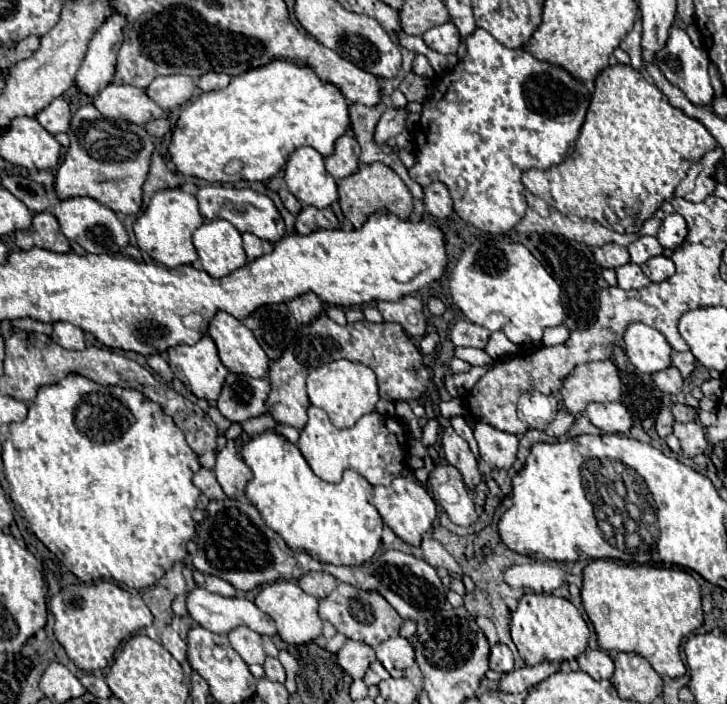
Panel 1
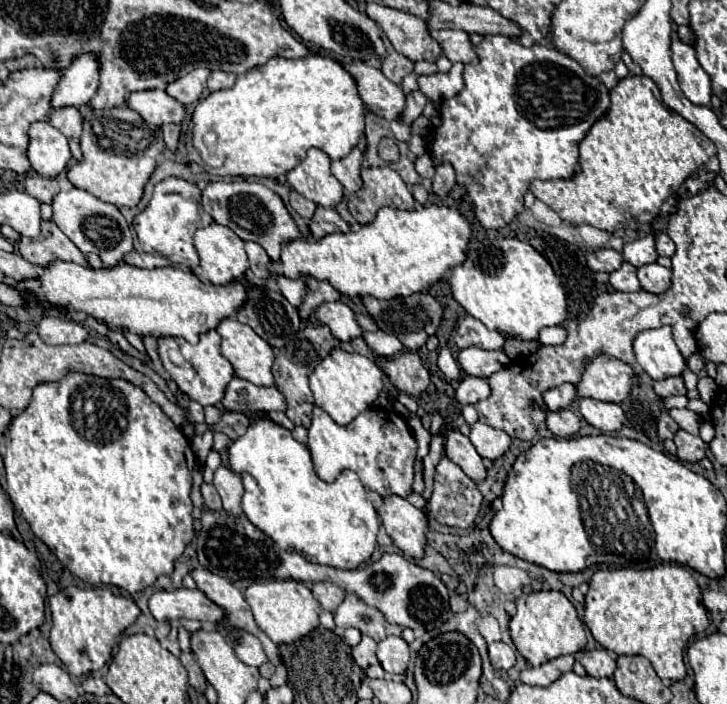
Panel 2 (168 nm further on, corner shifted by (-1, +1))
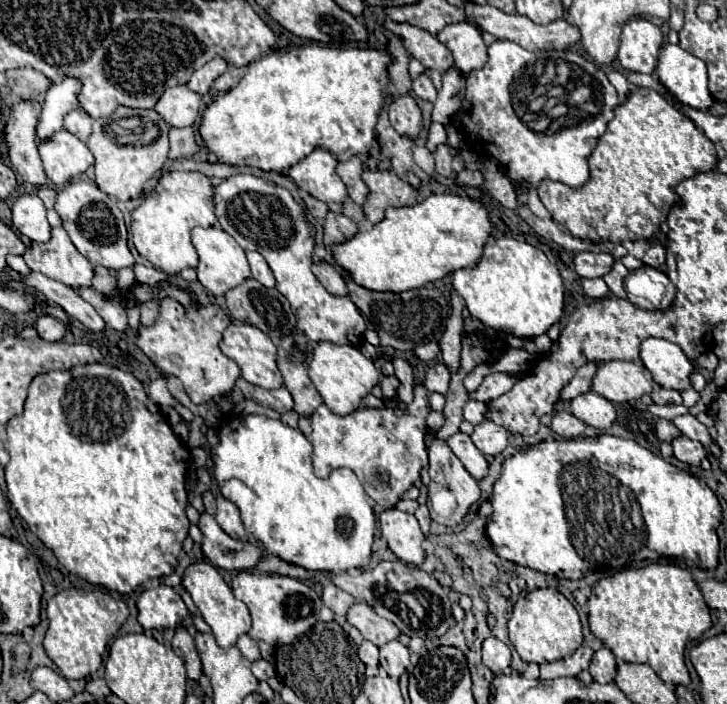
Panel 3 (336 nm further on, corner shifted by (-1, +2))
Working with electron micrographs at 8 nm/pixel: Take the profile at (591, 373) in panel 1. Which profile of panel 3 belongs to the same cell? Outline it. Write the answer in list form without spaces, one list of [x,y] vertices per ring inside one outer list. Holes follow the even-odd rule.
[[[609,361],[595,373],[593,391],[611,403],[625,403],[649,395],[653,391],[653,379],[643,365]]]

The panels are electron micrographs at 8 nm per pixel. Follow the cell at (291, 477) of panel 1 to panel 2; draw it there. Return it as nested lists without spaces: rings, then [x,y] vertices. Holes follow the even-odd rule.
[[[269,418],[255,420],[241,438],[233,440],[233,444],[229,446],[229,466],[231,470],[243,476],[243,486],[245,486],[243,512],[245,516],[261,532],[271,536],[279,548],[295,550],[303,554],[309,562],[327,564],[327,566],[341,568],[341,570],[353,570],[371,558],[377,546],[379,518],[367,496],[365,486],[361,484],[359,476],[353,470],[343,470],[339,478],[331,484],[323,482],[313,470],[309,448],[293,440],[289,430],[285,430],[283,426],[275,424]]]

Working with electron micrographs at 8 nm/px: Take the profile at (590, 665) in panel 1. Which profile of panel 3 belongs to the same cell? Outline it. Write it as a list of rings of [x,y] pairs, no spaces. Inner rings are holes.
[[[601,647],[599,651],[595,651],[591,665],[589,665],[589,673],[593,675],[597,683],[611,683],[617,673],[615,655],[607,647]]]

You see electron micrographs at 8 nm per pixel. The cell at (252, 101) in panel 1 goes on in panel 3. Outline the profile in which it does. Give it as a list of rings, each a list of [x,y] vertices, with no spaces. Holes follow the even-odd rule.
[[[301,45],[291,51],[273,51],[253,61],[245,77],[227,93],[221,93],[201,115],[201,137],[209,151],[213,151],[221,163],[249,165],[263,171],[285,173],[295,163],[305,159],[315,149],[325,149],[335,155],[337,161],[347,161],[353,155],[367,153],[375,139],[375,125],[379,111],[389,95],[387,67],[393,57],[387,49],[371,47],[325,47],[325,45]]]

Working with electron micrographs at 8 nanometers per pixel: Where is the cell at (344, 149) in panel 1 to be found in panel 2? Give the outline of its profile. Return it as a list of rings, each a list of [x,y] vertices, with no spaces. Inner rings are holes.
[[[355,146],[349,156],[331,162],[331,172],[333,172],[333,176],[345,186],[345,194],[355,194],[355,192],[363,186],[361,176],[359,176],[361,160],[363,160],[363,154],[361,154],[361,150]]]

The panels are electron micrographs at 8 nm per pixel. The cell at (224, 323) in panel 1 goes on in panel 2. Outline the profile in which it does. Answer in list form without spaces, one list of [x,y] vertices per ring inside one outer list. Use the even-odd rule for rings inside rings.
[[[235,318],[219,322],[217,332],[221,336],[221,354],[231,362],[235,374],[257,386],[273,386],[273,350],[259,338],[249,326]]]

